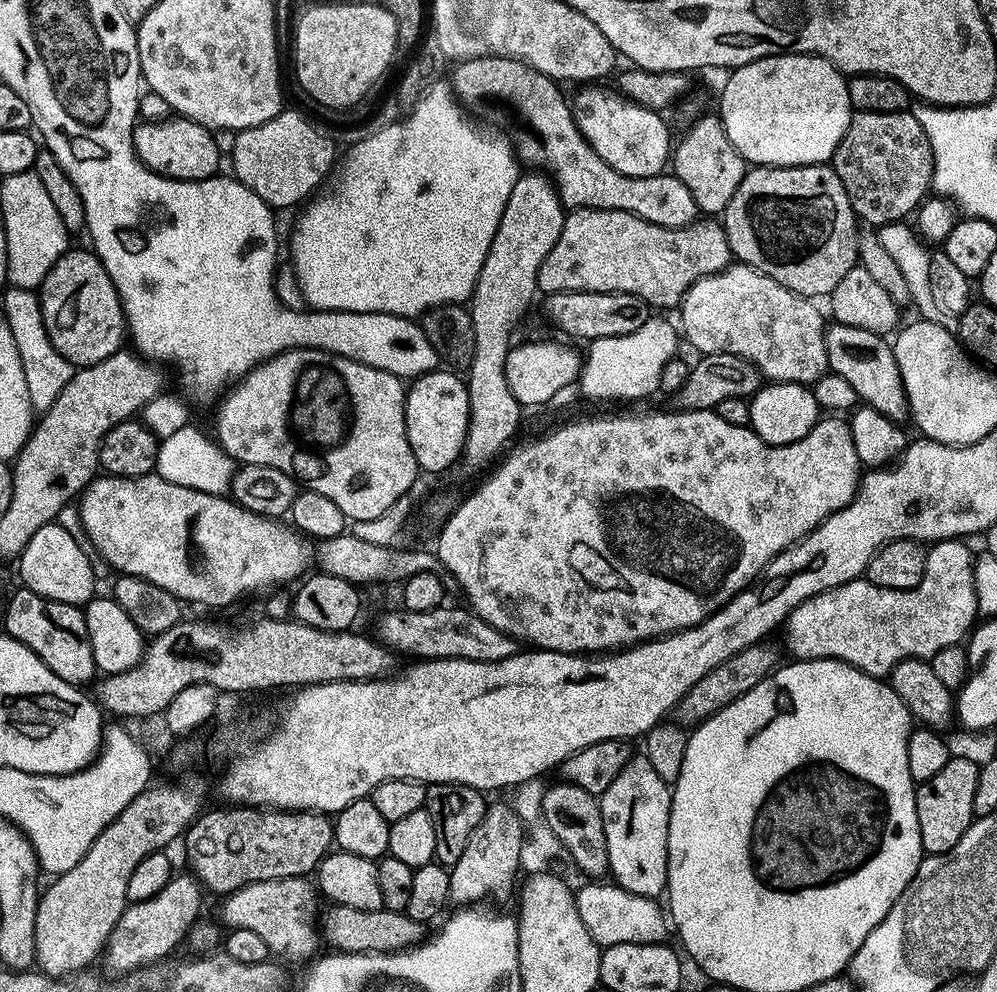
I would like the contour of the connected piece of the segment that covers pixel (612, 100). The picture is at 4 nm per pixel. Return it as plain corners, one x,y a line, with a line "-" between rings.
598,86
581,87
570,107
576,125
598,158
618,170
618,174
650,176
663,173
674,148
673,137
668,137
668,124
660,117
663,115
657,109
637,104
619,91
594,87

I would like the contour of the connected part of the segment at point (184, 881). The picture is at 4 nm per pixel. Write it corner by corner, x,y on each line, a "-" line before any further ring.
189,873
175,875
154,898
129,903
120,915
104,951
110,971
126,974
166,957
185,941
192,925
201,917
203,887

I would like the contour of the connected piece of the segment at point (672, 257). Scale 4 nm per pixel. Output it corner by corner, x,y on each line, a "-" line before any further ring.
618,210
569,211
554,250
538,270
539,291
625,292
642,298
653,309
675,309
694,282
725,271
733,263
724,225
712,220
704,218
684,228
667,228

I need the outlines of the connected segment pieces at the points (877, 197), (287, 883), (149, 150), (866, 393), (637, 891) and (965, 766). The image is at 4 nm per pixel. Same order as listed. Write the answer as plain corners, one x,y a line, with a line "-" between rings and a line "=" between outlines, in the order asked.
853,111
850,126
836,148
831,163
842,179
843,188
852,203
852,211
863,223
865,220
868,224
874,224
873,226
903,221
911,217
924,203
932,188
934,154
926,138
926,130
918,126
918,118
914,118
911,111
890,114
=
302,876
254,882
223,897
224,920
229,929
254,930
254,934
258,934
258,938
266,942
273,957
285,956
288,960
308,962
321,951
320,946
322,947
322,936
318,931
318,912
316,916
316,896
318,900
317,885
=
183,118
137,123
132,132
136,156
152,172
172,180
211,180
221,171
222,153
215,135
198,122
=
831,323
825,329
829,369
850,382
857,401
878,410
880,414
897,422
909,419
908,395
898,370
898,362
892,353
892,344
884,336
870,330
858,330
858,326
=
636,754
598,799
602,826
606,830
611,879
630,894
663,897
668,886
671,787
660,778
644,754
=
954,754
934,778
918,785
916,790
916,813
918,814
918,830
924,852
943,856
966,834
971,826
976,811
974,810
974,790
978,790
978,774
980,764
968,756

